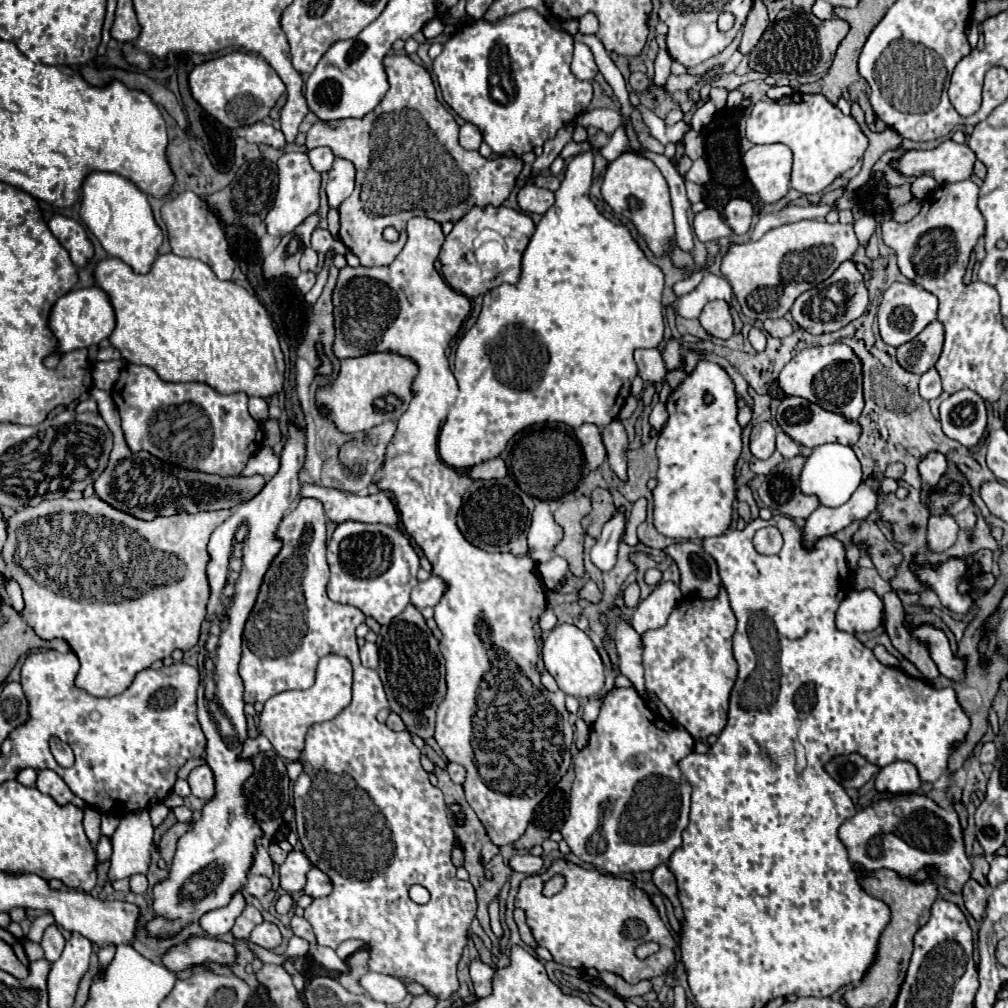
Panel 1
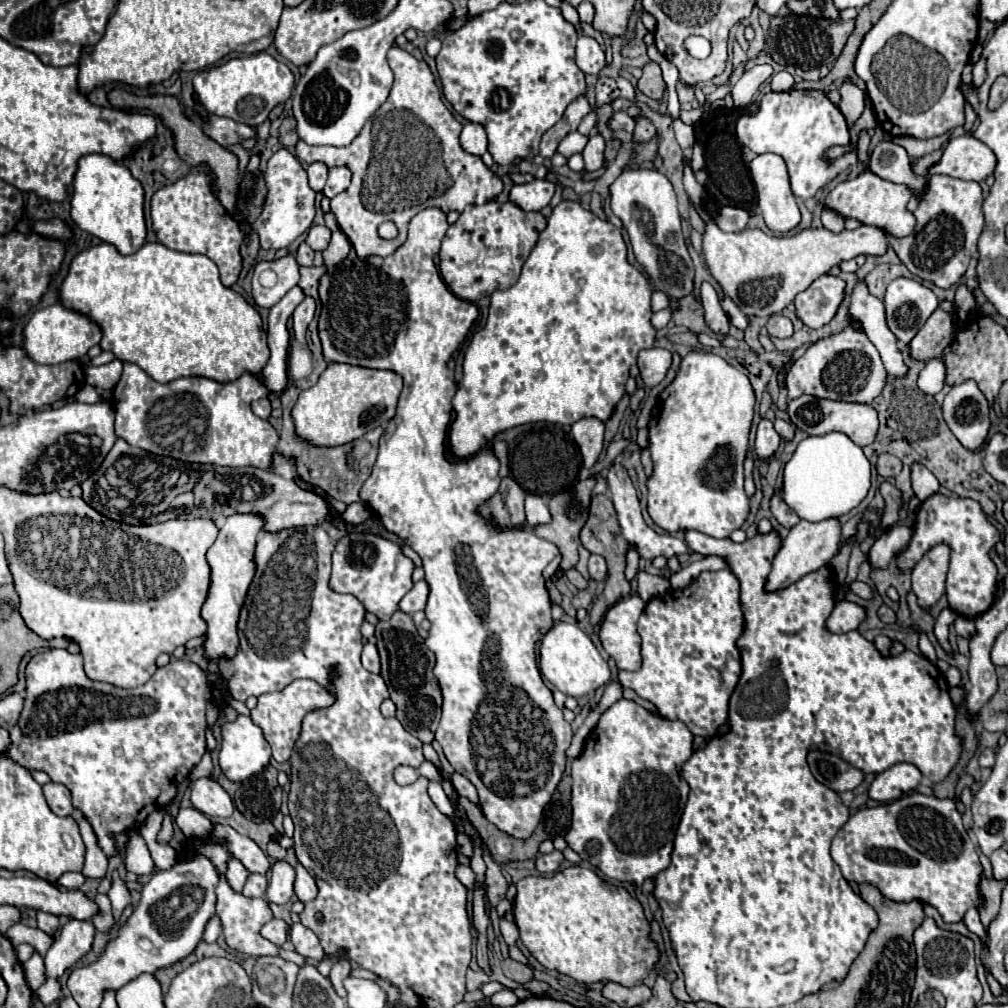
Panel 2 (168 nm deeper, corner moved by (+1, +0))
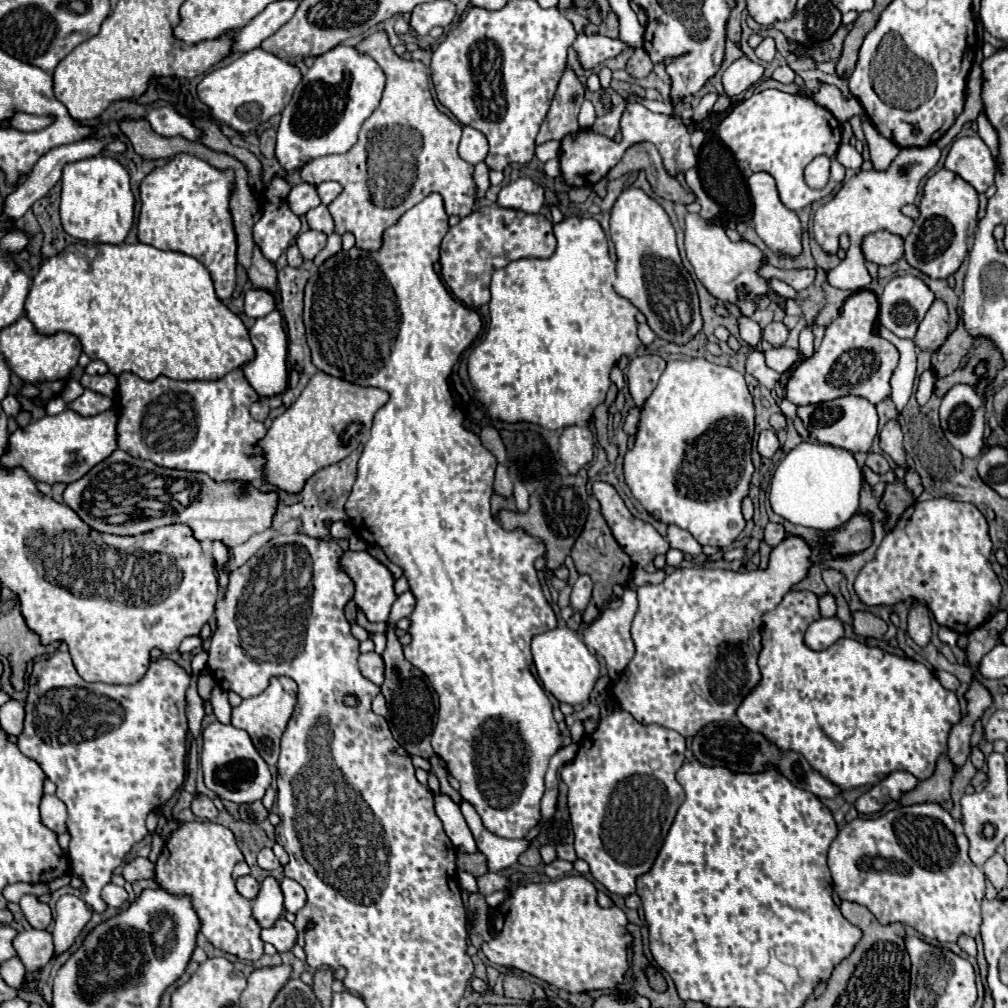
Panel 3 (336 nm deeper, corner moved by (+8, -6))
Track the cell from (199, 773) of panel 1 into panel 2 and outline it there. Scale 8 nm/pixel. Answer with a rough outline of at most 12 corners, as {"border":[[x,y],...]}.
{"border":[[213,779],[193,781],[191,801],[207,817],[229,817],[233,801]]}

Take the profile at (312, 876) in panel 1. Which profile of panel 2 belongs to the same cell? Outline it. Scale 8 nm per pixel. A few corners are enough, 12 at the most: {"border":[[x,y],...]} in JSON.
{"border":[[297,865],[295,895],[303,903],[317,897],[315,877]]}

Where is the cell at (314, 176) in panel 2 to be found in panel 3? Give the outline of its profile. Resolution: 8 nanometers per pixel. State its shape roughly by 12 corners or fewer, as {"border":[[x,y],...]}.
{"border":[[296,185],[288,205],[302,217],[320,205],[316,187]]}

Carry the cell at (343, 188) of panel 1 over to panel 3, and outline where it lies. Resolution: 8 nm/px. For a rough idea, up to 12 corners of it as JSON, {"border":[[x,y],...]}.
{"border":[[334,181],[318,185],[318,195],[324,205],[330,205],[342,191]]}

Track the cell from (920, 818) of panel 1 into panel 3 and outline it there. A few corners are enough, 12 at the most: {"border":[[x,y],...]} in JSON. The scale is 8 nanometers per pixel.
{"border":[[936,803],[846,823],[838,897],[940,943],[980,933],[986,875]]}

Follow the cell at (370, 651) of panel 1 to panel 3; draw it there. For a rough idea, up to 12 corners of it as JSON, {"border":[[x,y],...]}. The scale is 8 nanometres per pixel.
{"border":[[362,653],[362,675],[374,685],[384,681],[384,659],[378,653]]}

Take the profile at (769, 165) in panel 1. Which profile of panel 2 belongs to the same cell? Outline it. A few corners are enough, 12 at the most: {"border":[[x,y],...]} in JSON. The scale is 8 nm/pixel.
{"border":[[775,153],[757,155],[751,177],[771,231],[801,221],[787,165]]}

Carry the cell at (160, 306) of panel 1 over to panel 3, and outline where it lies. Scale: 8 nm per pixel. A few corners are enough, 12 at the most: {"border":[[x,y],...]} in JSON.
{"border":[[68,245],[26,317],[112,375],[220,379],[254,357],[194,257]]}

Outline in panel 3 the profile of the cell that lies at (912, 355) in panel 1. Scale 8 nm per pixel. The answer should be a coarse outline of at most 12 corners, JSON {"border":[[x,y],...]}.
{"border":[[934,299],[914,343],[936,351],[948,337],[948,309]]}

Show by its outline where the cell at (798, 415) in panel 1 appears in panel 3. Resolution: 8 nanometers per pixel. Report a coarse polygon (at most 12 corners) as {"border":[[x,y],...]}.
{"border":[[858,395],[798,407],[814,441],[868,451],[876,405]]}

